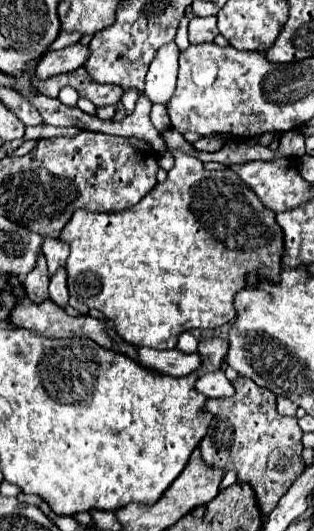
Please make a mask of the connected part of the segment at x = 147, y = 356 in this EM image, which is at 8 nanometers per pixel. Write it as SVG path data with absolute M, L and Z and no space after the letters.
M137 349L139 359L143 365L153 367L161 373L167 373L171 377L187 377L201 369L201 355L199 353L183 353L179 349L169 351L155 351L155 349Z

